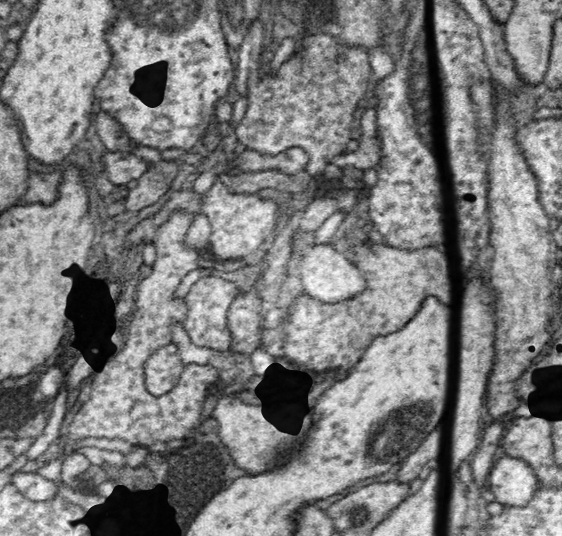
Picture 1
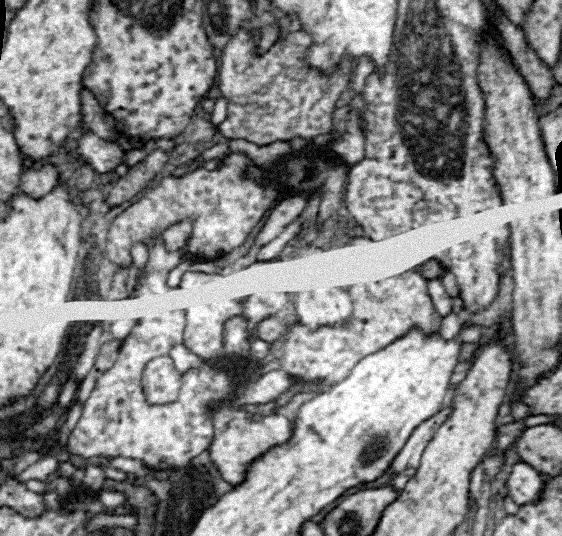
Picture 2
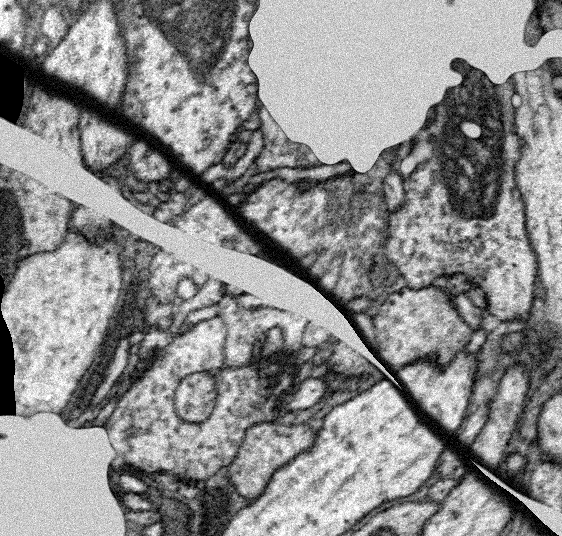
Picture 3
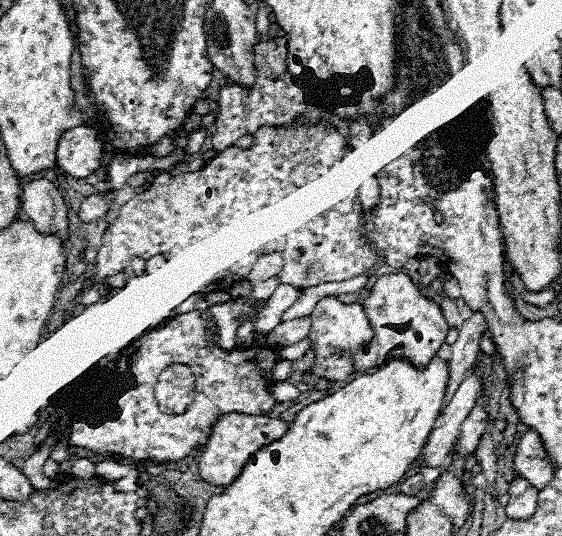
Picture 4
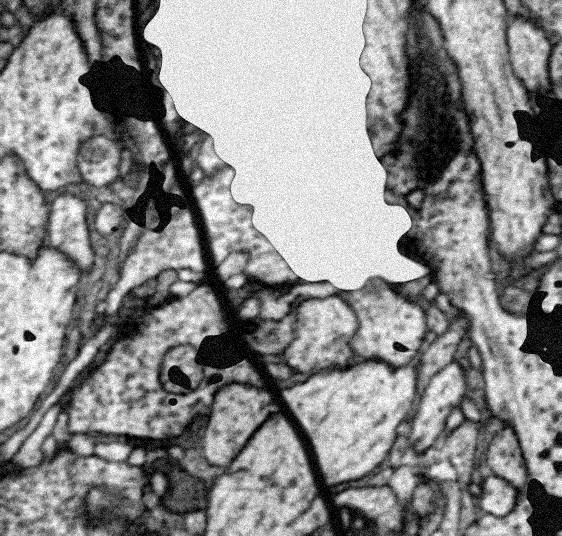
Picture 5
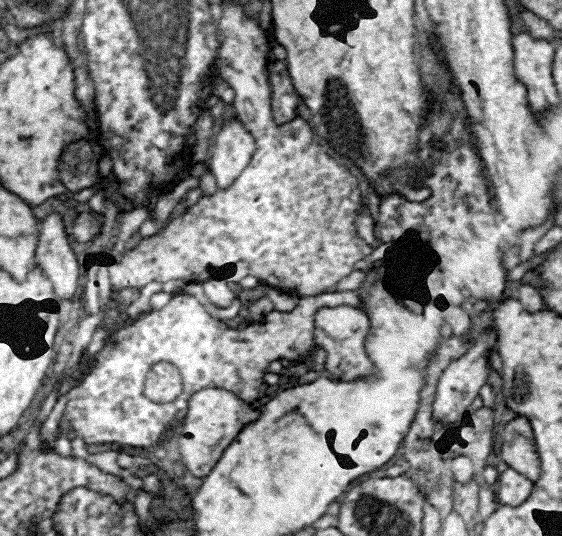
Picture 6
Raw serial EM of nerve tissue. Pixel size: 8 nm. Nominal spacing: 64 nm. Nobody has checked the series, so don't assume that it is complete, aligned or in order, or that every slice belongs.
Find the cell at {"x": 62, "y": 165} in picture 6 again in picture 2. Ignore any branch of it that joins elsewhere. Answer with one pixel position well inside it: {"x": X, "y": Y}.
{"x": 104, "y": 156}

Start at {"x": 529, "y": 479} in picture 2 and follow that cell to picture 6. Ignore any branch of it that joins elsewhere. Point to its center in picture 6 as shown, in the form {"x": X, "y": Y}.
{"x": 513, "y": 489}

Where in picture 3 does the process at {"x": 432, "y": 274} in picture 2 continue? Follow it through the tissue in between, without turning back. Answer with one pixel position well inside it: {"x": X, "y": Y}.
{"x": 457, "y": 284}

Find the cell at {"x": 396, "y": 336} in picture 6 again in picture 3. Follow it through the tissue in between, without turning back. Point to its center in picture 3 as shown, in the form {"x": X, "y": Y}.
{"x": 415, "y": 325}

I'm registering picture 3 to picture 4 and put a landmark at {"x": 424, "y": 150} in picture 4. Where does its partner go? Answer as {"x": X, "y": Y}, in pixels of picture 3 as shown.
{"x": 452, "y": 169}

